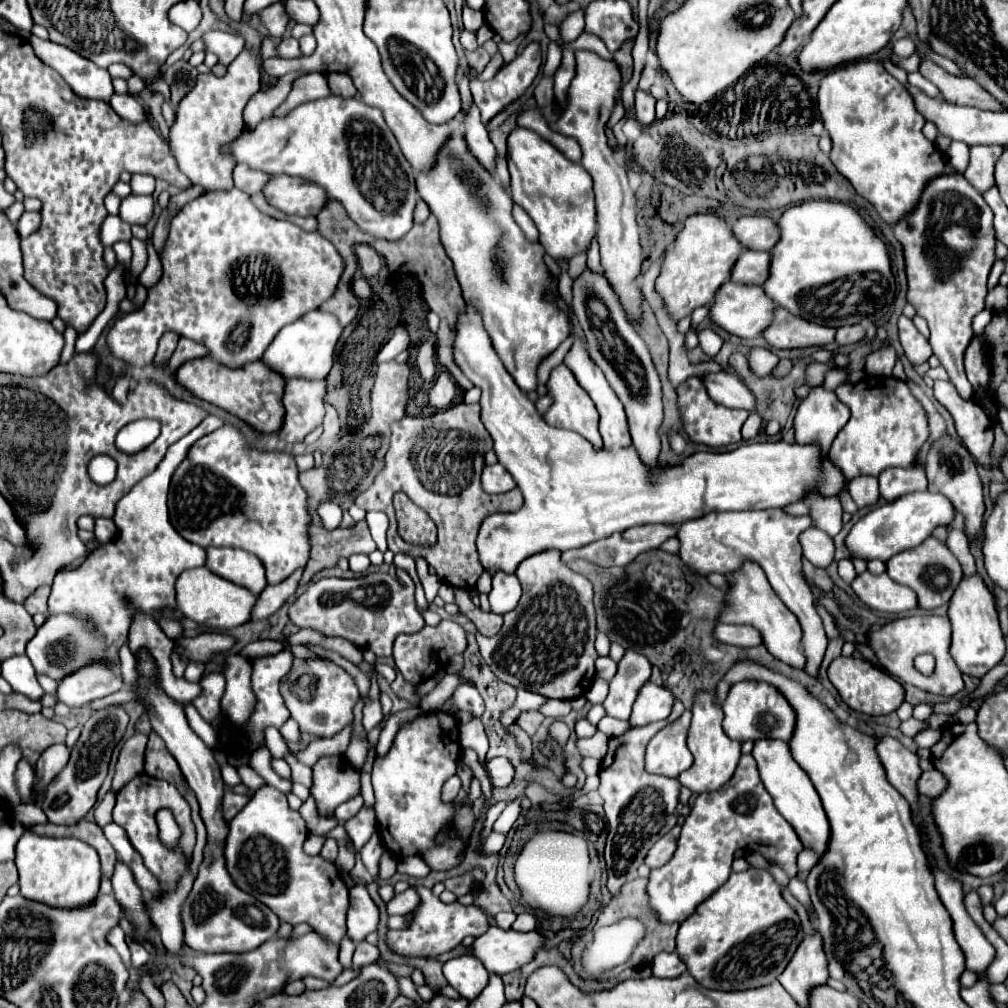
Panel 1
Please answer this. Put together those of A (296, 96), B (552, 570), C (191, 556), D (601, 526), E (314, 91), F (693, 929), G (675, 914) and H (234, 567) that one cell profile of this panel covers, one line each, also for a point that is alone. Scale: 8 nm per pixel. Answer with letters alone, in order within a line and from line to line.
A E
B
C
D
F
G
H

